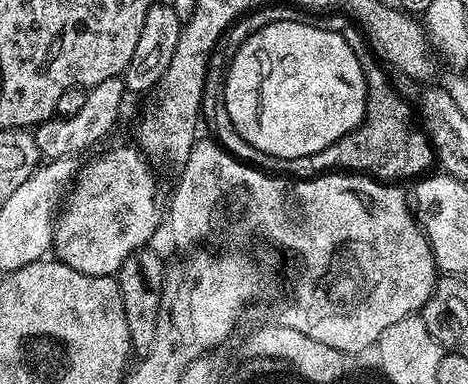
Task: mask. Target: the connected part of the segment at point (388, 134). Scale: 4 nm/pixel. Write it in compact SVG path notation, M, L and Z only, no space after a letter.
M352 23L349 32L341 36L343 38L349 36L346 40L347 46L353 44L351 50L355 50L367 82L367 106L361 125L343 134L343 138L331 142L331 146L319 150L319 154L290 160L263 154L263 150L255 150L255 146L251 146L251 142L245 140L249 156L244 156L240 160L242 163L250 164L265 173L280 174L285 178L312 178L340 170L345 174L372 176L374 180L382 182L405 182L401 180L409 179L412 181L414 178L424 177L434 167L434 151L424 127L419 123L417 116L413 117L408 102L393 89L388 76L390 73L383 67L382 61L373 55L368 40L357 40L357 33L360 31L360 27Z

